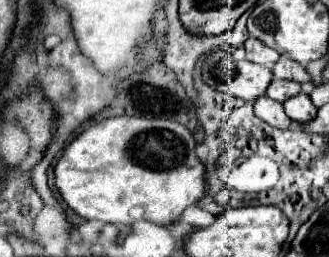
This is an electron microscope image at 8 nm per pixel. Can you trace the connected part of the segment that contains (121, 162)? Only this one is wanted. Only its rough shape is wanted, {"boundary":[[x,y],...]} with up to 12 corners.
{"boundary":[[112,117],[62,153],[82,219],[172,225],[206,195],[192,133]]}

